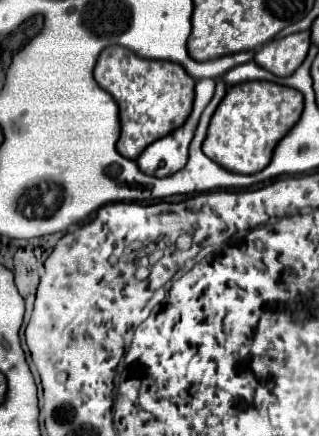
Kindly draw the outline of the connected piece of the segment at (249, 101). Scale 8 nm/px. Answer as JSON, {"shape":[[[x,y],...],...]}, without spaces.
{"shape":[[[267,81],[233,85],[213,113],[203,153],[233,173],[257,173],[271,161],[275,145],[293,129],[303,113],[303,95]]]}

